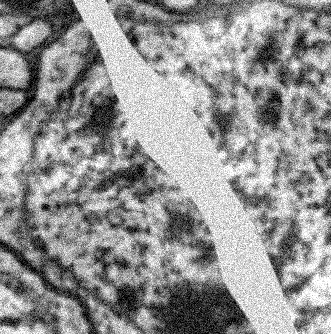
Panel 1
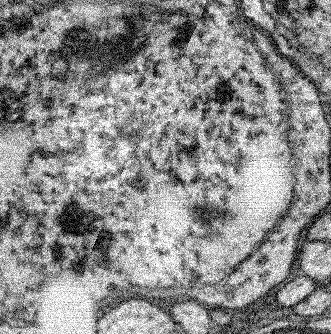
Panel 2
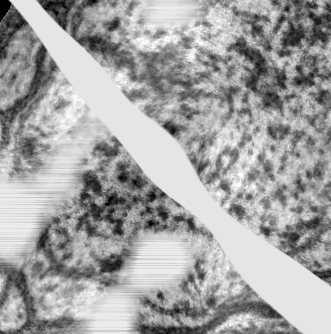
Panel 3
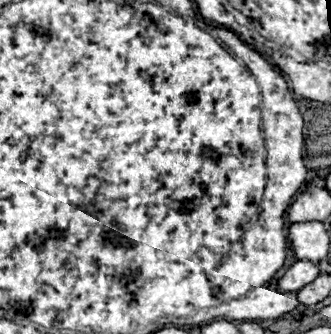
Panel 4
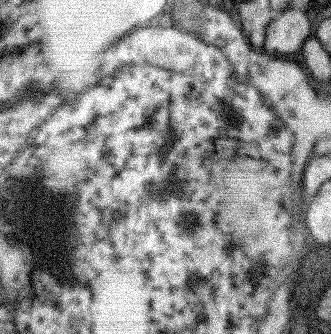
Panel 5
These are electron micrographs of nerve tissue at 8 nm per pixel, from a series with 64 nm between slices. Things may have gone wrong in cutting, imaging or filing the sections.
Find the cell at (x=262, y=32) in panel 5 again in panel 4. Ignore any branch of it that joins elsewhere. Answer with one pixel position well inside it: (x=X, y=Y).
(x=316, y=204)

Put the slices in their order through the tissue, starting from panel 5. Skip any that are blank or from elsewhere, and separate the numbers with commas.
5, 1, 2, 4, 3

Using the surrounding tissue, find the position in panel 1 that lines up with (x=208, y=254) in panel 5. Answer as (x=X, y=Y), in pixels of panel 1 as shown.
(x=249, y=102)

